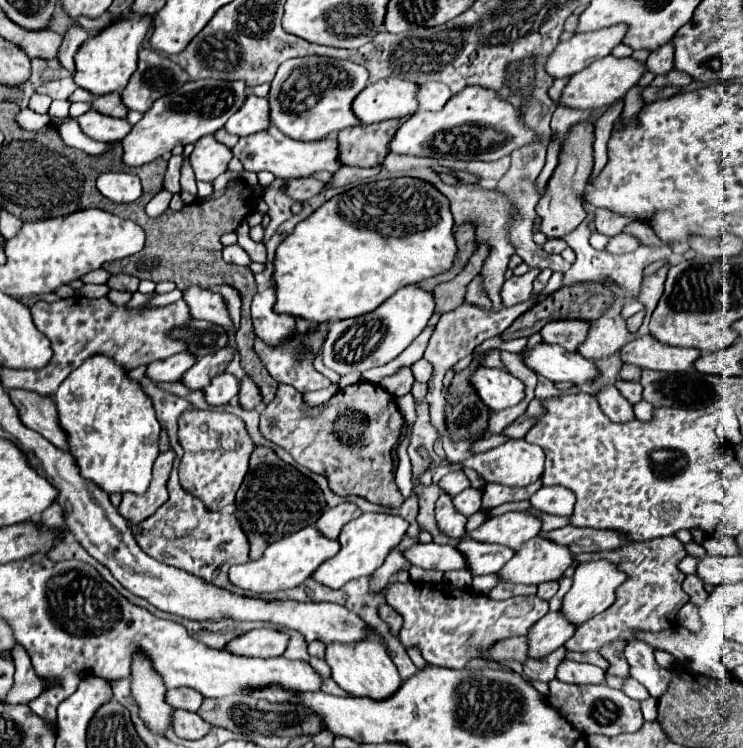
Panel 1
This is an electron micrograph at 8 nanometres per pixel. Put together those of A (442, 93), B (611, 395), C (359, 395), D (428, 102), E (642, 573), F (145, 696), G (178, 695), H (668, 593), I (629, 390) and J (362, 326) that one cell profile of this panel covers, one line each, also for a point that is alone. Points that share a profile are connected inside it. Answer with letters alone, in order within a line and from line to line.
A D
B
C
E H
F
G
I
J

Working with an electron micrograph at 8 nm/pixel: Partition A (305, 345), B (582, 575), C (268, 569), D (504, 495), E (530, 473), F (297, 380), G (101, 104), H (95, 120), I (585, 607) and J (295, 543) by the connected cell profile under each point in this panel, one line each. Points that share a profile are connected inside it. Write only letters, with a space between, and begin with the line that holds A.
A F
B I
C J
D
E
G
H

